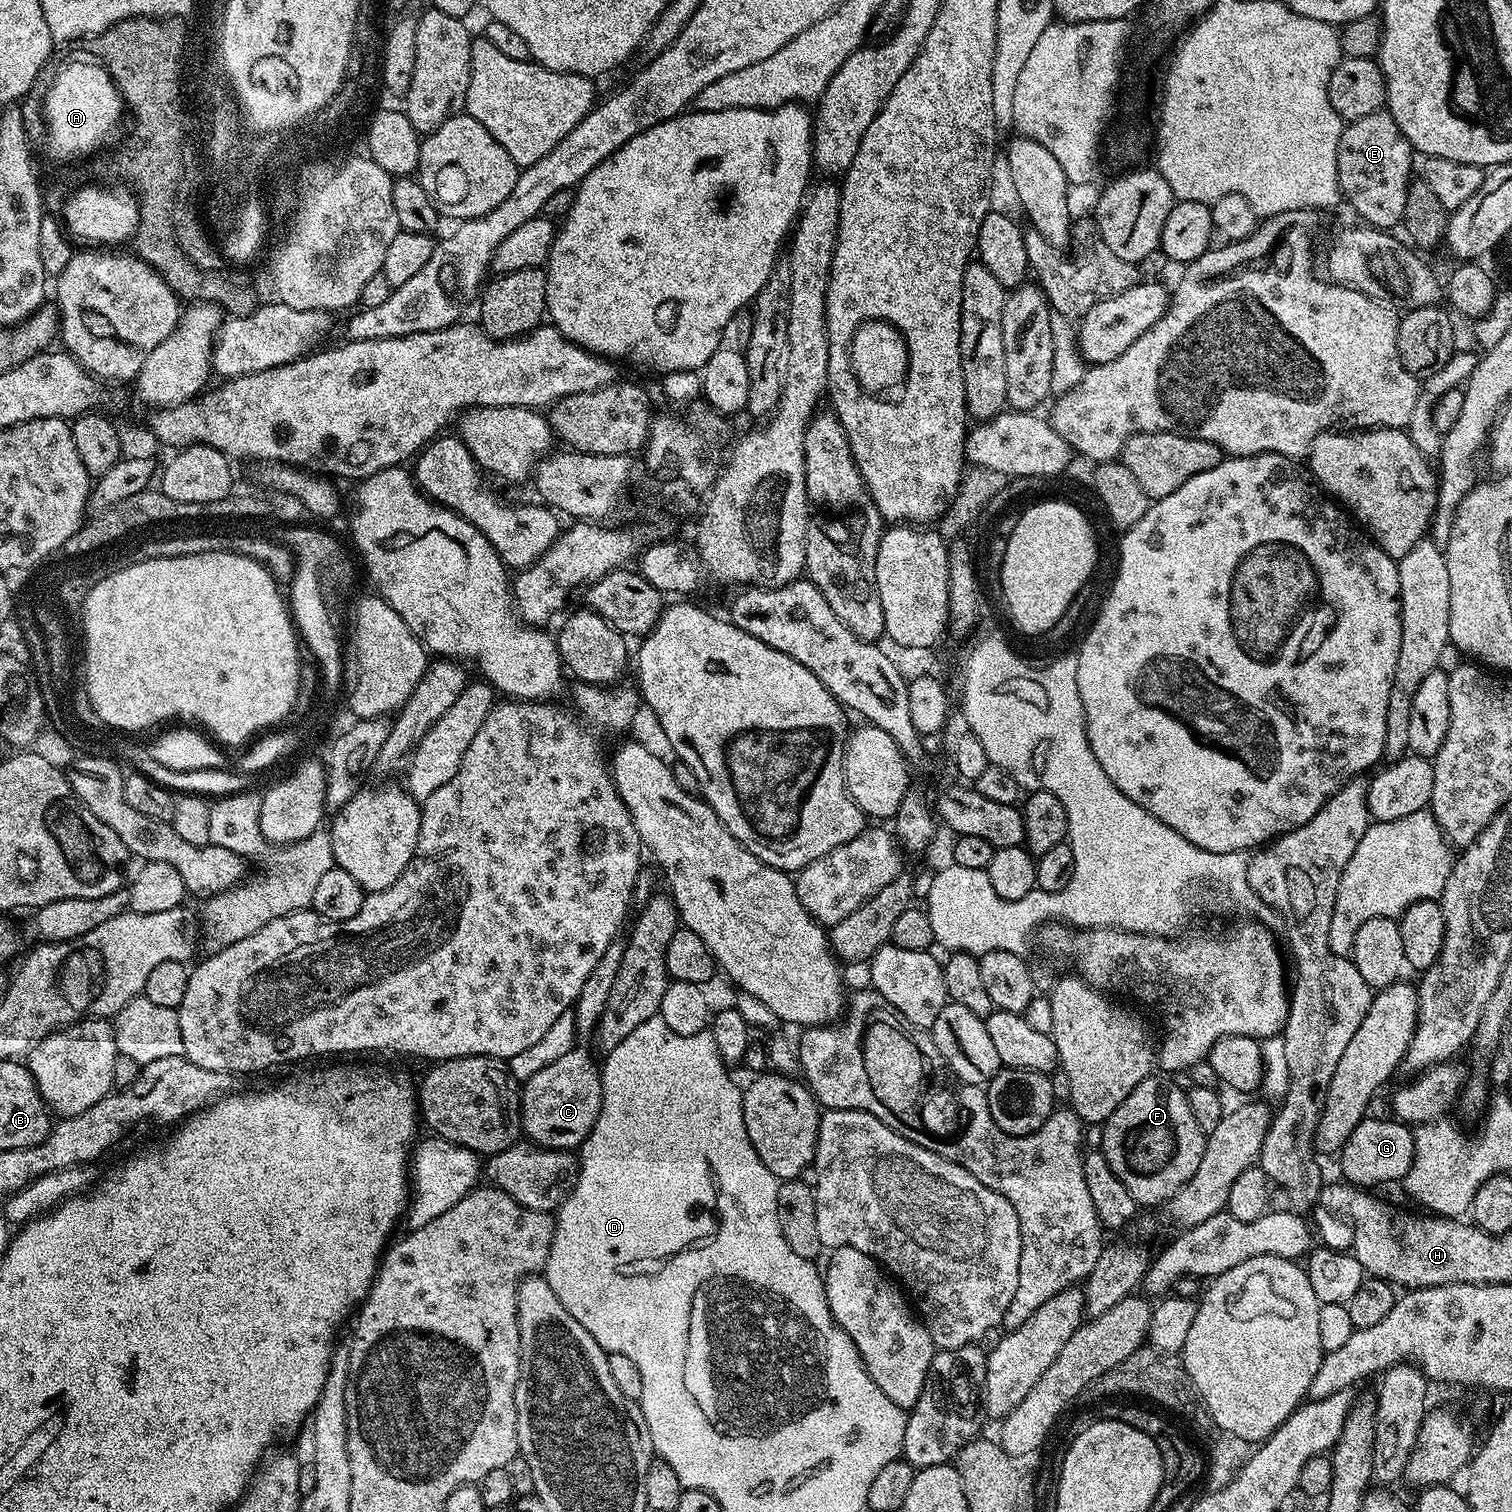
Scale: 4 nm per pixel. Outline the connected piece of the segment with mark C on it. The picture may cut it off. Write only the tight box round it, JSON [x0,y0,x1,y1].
[519,1046,602,1150]

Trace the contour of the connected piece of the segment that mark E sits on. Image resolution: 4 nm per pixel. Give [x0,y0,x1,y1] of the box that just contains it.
[1338,110,1413,230]

